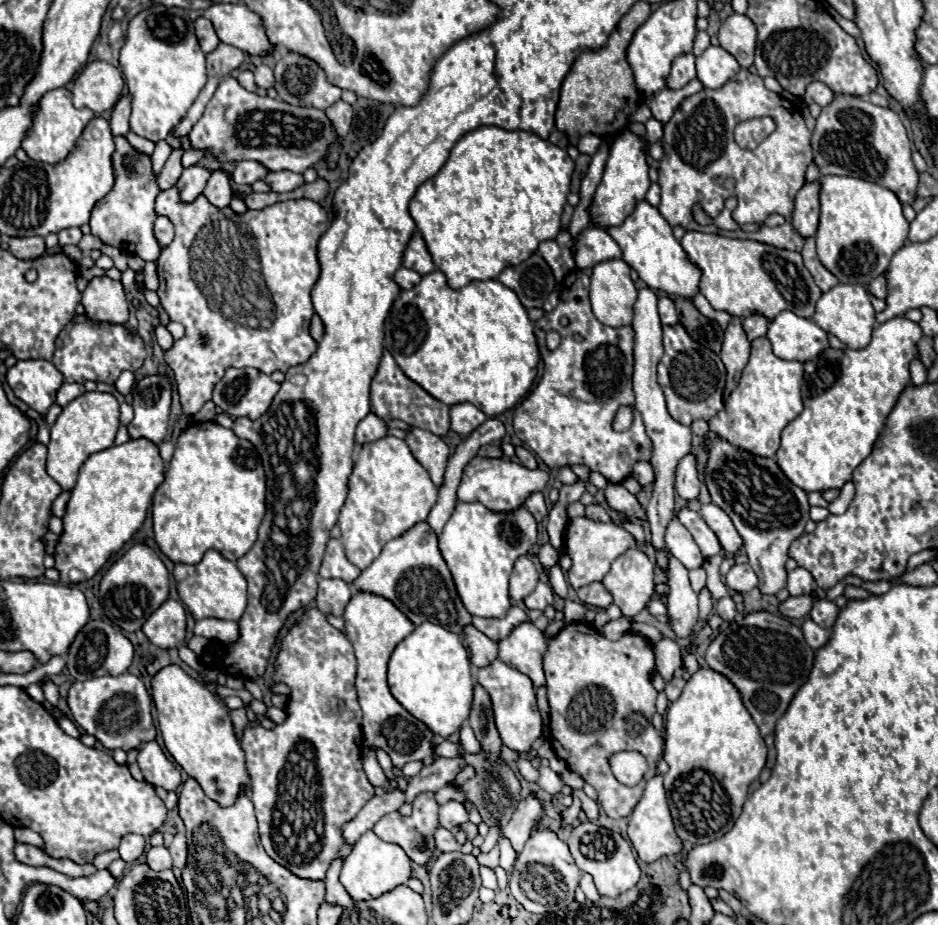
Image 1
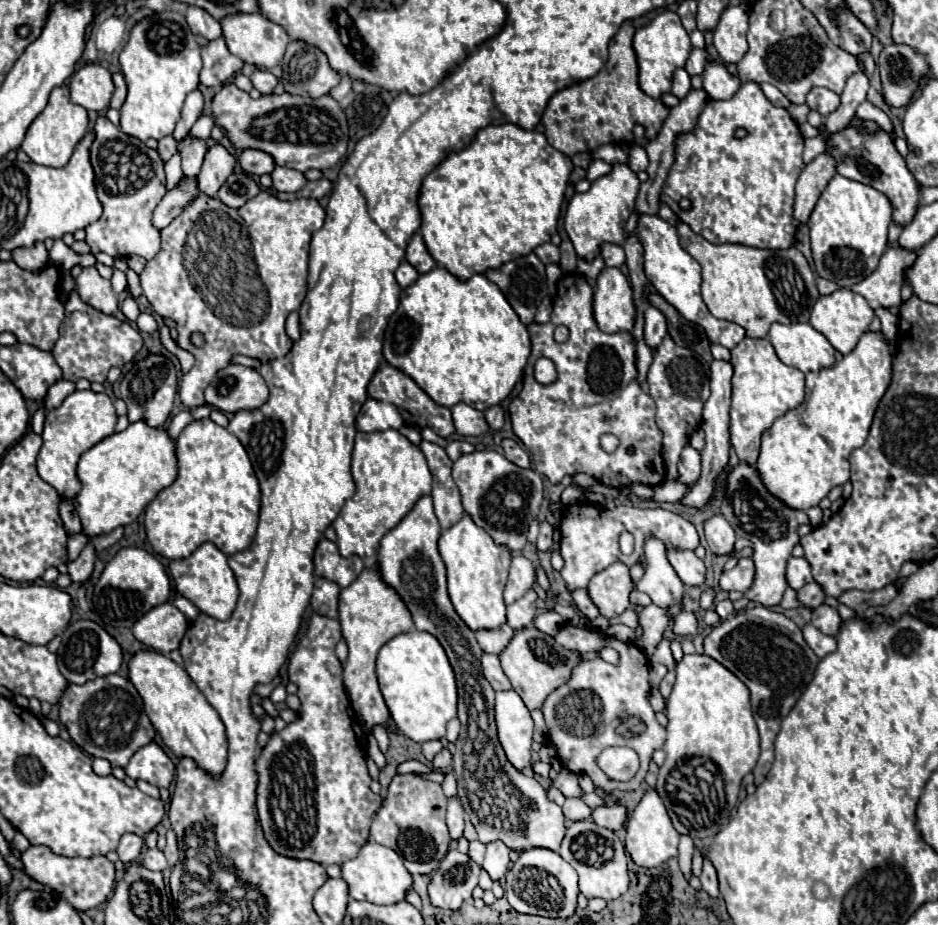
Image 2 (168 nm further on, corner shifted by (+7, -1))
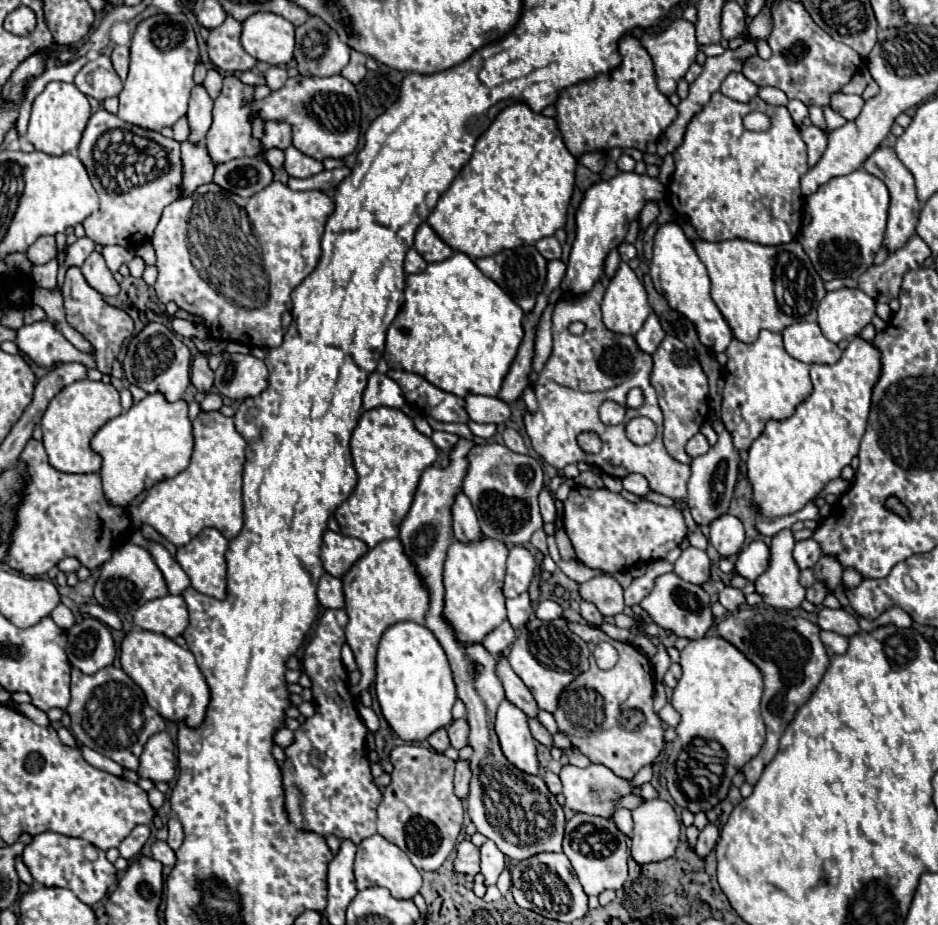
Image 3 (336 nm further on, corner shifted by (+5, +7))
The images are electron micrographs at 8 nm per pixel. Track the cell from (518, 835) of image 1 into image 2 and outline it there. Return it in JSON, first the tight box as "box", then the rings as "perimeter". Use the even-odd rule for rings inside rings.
{"box":[483,840,511,880],"perimeter":[[[501,840],[487,844],[483,868],[489,872],[489,876],[493,880],[501,880],[505,876],[505,872],[509,868],[509,854],[511,854],[511,850]]]}

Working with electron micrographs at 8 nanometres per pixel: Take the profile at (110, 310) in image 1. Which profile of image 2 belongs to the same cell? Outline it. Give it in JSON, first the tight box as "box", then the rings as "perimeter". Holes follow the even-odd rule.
{"box":[77,268,119,316],"perimeter":[[[83,268],[77,276],[77,294],[95,310],[113,316],[119,310],[119,300],[111,290],[111,282],[101,278],[95,268]]]}

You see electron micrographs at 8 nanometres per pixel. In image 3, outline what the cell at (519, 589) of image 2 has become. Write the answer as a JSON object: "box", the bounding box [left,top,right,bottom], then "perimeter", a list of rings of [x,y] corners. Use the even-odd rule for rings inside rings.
{"box":[503,546,537,598],"perimeter":[[[513,546],[507,556],[507,576],[503,586],[505,598],[515,598],[523,594],[535,576],[535,568],[537,564],[533,554],[523,546]]]}

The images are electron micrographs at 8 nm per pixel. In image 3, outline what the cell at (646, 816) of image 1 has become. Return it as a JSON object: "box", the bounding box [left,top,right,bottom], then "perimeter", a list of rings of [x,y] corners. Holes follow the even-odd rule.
{"box":[631,800,681,864],"perimeter":[[[647,800],[633,810],[633,848],[631,856],[637,864],[661,862],[675,856],[681,832],[681,820],[673,806],[665,800]]]}

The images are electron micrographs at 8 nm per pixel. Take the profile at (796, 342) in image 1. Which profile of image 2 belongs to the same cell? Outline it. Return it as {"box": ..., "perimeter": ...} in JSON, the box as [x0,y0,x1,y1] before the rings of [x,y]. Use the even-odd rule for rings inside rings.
{"box":[767,322,835,372],"perimeter":[[[775,322],[767,338],[773,344],[779,360],[787,366],[799,368],[801,372],[813,372],[835,362],[833,346],[811,324]]]}

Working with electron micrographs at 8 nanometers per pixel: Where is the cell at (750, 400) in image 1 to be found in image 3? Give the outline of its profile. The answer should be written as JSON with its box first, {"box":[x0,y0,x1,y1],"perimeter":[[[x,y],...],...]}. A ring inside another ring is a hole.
{"box":[721,330,813,450],"perimeter":[[[761,330],[753,344],[733,340],[727,348],[727,356],[721,418],[727,432],[733,436],[735,448],[747,450],[769,420],[789,418],[795,408],[809,398],[813,384],[809,378],[809,366],[791,358],[783,348],[781,334],[769,330]]]}

